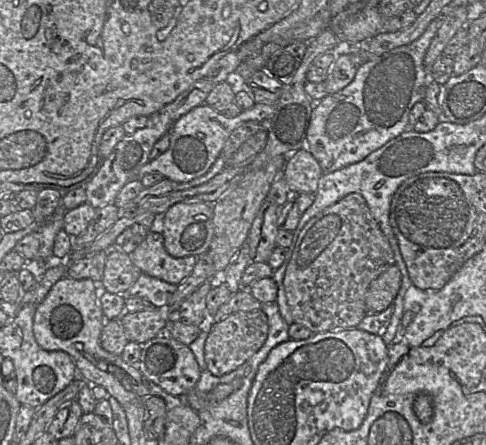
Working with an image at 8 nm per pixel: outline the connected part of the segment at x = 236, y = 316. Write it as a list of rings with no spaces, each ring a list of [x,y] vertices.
[[[261,309],[236,312],[212,323],[204,345],[207,369],[215,376],[223,376],[236,370],[263,346],[268,330],[267,316]]]

